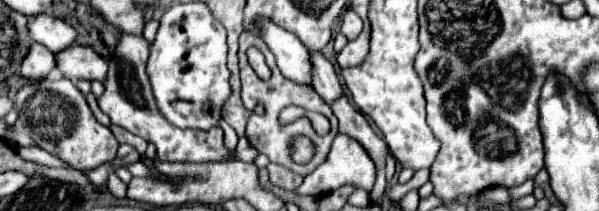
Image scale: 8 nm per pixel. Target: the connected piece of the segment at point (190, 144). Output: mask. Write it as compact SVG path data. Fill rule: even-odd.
M123 34L117 44L115 56L109 58L109 74L105 80L105 92L99 98L99 108L111 118L111 124L117 124L147 142L153 142L157 148L157 160L161 162L229 162L235 158L235 150L227 150L223 146L223 130L213 126L211 130L191 130L177 128L163 120L159 114L151 82L147 78L147 58L149 58L149 42L143 36Z

